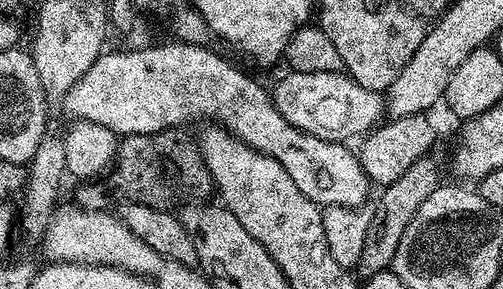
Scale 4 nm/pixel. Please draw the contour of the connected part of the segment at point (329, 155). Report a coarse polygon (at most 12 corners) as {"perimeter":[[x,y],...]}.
{"perimeter":[[207,45],[104,51],[67,119],[117,135],[208,117],[320,207],[368,204],[358,156],[289,123]]}

